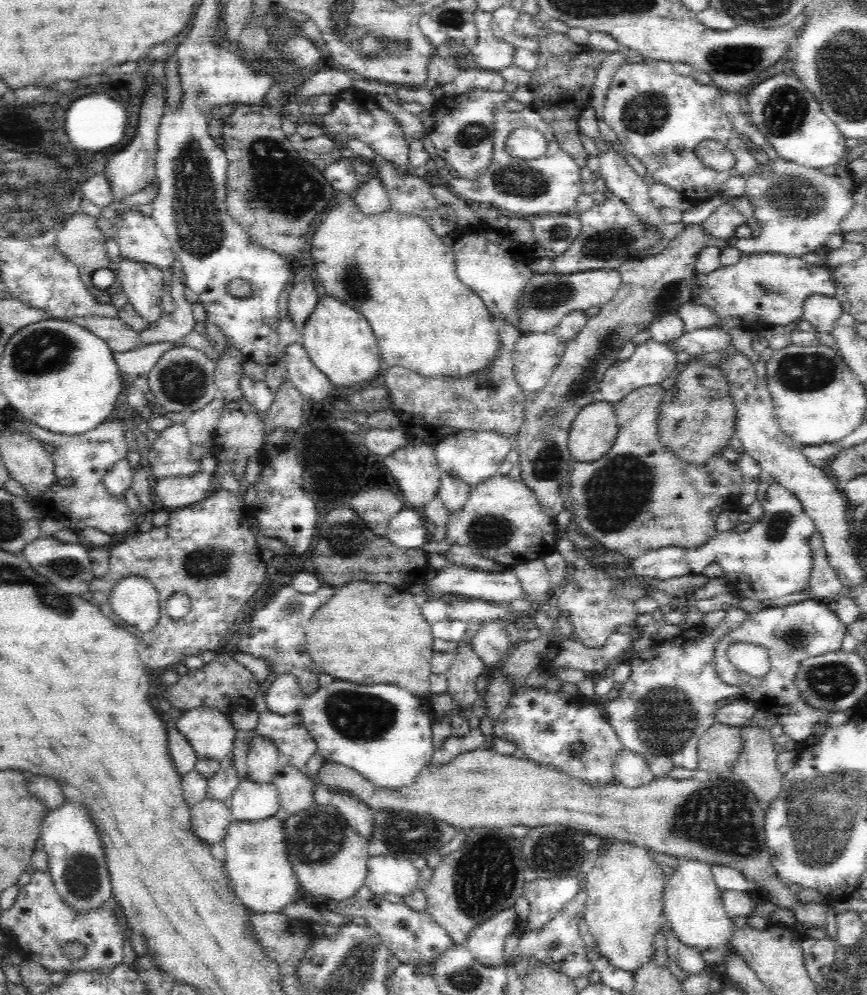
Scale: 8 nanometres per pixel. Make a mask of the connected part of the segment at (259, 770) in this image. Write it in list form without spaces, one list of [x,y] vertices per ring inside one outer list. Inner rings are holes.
[[[257,734],[248,740],[246,752],[247,776],[254,782],[273,782],[277,772],[280,751],[274,741]]]

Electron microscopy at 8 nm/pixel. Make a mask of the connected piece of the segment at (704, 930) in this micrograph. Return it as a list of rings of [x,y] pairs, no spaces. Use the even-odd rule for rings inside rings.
[[[690,859],[679,860],[680,864],[667,878],[663,894],[664,925],[674,933],[679,943],[694,948],[700,953],[710,948],[730,944],[737,930],[724,910],[722,891],[716,886],[712,876],[713,865]]]

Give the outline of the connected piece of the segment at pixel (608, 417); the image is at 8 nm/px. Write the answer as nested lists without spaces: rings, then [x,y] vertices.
[[[606,401],[586,405],[573,420],[569,430],[569,453],[574,461],[596,462],[615,443],[618,436],[615,405]]]

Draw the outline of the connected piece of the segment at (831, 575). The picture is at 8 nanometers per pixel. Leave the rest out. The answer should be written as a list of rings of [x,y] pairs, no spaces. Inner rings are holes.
[[[818,529],[814,531],[810,539],[813,552],[814,566],[809,578],[807,593],[813,600],[828,603],[848,592],[844,587],[836,571],[828,562],[823,538]]]

